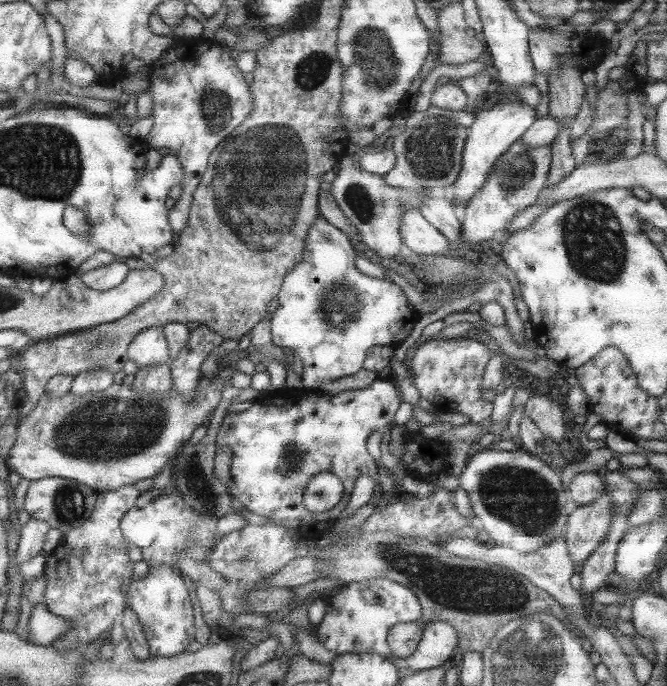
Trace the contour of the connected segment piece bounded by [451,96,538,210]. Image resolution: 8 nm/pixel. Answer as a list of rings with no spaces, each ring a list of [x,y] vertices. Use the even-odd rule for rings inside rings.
[[[508,96],[490,109],[480,108],[475,112],[475,121],[468,128],[463,149],[461,172],[451,189],[451,200],[454,205],[460,210],[463,209],[487,182],[489,173],[494,169],[495,163],[499,162],[500,156],[504,155],[516,140],[519,140],[537,118],[535,108]]]

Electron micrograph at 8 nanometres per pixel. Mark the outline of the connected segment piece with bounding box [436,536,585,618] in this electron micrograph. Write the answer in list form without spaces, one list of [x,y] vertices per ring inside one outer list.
[[[564,536],[560,538],[554,538],[550,540],[548,546],[544,548],[538,548],[538,550],[532,550],[532,552],[518,553],[514,550],[508,549],[507,547],[496,546],[494,544],[489,545],[483,543],[479,539],[472,538],[448,538],[446,541],[436,542],[436,545],[452,555],[462,557],[465,559],[472,559],[482,561],[490,564],[496,564],[504,568],[508,568],[513,573],[521,575],[526,578],[528,582],[532,582],[536,588],[540,590],[546,590],[556,602],[560,602],[564,607],[564,612],[568,618],[574,617],[574,613],[584,612],[584,602],[581,598],[581,592],[574,589],[572,584],[572,574],[574,573],[574,561],[568,553],[566,541]]]

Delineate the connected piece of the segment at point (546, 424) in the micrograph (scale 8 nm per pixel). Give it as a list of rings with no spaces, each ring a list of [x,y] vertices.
[[[534,393],[524,404],[525,414],[530,417],[535,425],[556,443],[560,444],[564,439],[566,424],[562,420],[562,408],[549,395]]]

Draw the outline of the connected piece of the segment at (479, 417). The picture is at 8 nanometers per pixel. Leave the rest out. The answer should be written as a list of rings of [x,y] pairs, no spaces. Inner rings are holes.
[[[432,338],[420,343],[412,354],[410,370],[414,384],[418,388],[419,398],[430,400],[437,413],[458,412],[468,416],[472,423],[478,423],[492,414],[493,405],[483,398],[482,382],[486,365],[492,351],[485,343],[474,339]]]

